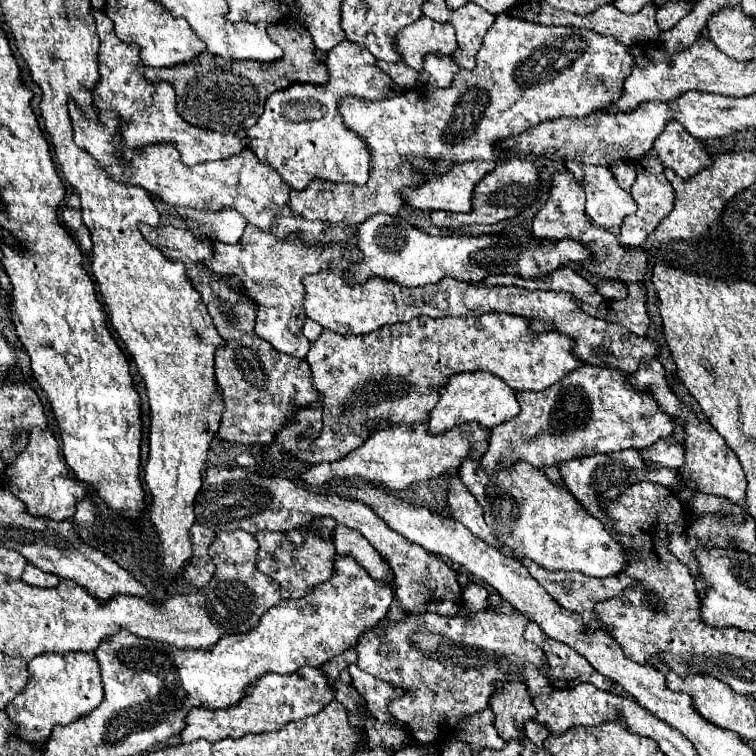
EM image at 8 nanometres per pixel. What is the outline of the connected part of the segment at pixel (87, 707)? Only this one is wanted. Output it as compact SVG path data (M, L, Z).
M92 652L42 654L28 662L32 672L28 686L8 704L6 714L14 722L12 734L32 746L46 744L54 726L66 726L90 714L102 700L104 688L100 666Z

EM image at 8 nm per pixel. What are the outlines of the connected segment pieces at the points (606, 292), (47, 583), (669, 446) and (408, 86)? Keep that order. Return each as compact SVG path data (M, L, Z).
M600 280L600 282L596 284L596 288L598 288L598 292L600 292L606 300L622 300L622 298L628 294L626 284L616 282L616 280Z
M34 564L26 566L20 580L26 584L32 584L32 586L40 586L40 588L54 588L58 584L58 576L50 576L46 572L42 572L40 568L34 568Z
M672 436L656 440L650 448L642 448L638 452L648 466L658 466L658 468L666 466L666 468L672 468L678 472L684 464L684 446L682 446L682 442L674 440Z
M378 62L380 70L386 72L402 90L412 90L416 88L416 76L418 72L414 72L414 68L406 66L406 64L386 64L386 62Z

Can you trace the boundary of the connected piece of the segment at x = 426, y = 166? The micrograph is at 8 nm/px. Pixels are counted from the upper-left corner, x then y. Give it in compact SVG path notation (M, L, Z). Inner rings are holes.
M406 156L406 162L422 172L426 176L426 180L420 186L410 186L402 190L402 200L406 204L410 204L412 208L420 208L420 210L446 210L446 212L470 212L470 198L474 194L474 186L482 180L484 174L492 172L496 168L494 162L486 162L486 160L470 160L470 162L462 162L462 164L454 164L450 166L444 174L436 174L436 160L434 158L426 158L426 156Z

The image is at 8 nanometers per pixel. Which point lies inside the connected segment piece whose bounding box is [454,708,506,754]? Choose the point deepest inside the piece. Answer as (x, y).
(478, 730)

